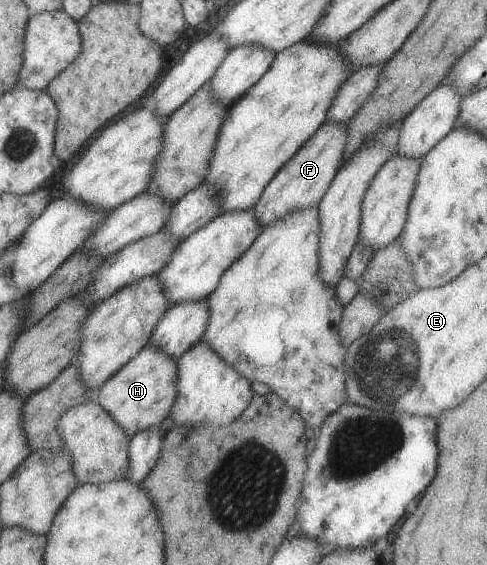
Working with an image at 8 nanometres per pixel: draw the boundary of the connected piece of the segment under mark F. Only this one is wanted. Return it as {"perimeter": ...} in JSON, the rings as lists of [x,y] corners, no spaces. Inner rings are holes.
{"perimeter":[[[326,121],[311,138],[293,155],[266,184],[261,198],[255,206],[262,230],[295,209],[318,206],[337,171],[344,163],[345,149],[348,148],[348,126],[337,121]]]}

